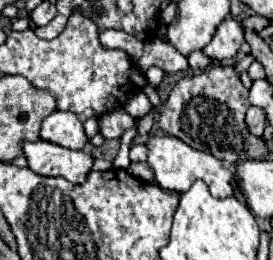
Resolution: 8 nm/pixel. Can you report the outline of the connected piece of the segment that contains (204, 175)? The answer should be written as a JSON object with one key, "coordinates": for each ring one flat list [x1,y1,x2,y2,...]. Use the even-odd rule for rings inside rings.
{"coordinates":[[151,136,145,142,145,146,147,146,147,164,149,164,151,172,153,172,155,182,161,188,175,190,175,192,185,192,199,178,199,180,203,180,209,186,209,192,215,198,225,198,225,196,237,194,235,188,231,186,233,174,215,156,199,152,199,150,193,150,191,146,187,146,185,142,181,142,175,136]]}

